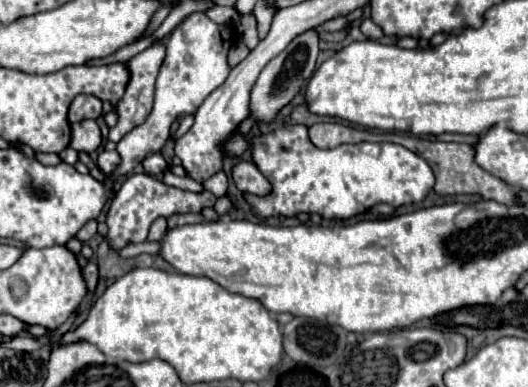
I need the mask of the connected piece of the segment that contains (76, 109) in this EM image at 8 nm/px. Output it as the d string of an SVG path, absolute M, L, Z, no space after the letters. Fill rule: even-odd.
M77 95L69 107L69 123L77 123L83 119L97 119L101 115L101 101L93 95Z

